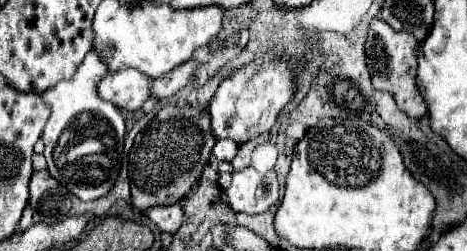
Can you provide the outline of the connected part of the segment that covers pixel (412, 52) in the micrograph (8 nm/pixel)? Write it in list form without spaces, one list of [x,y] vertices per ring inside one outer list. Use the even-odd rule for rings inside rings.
[[[378,17],[372,19],[370,31],[368,31],[368,41],[366,41],[366,57],[368,57],[368,69],[372,75],[372,83],[376,83],[378,89],[390,91],[396,99],[396,103],[400,105],[400,109],[404,109],[404,113],[408,113],[408,117],[412,119],[420,119],[428,113],[426,101],[418,91],[416,85],[416,51],[418,51],[420,43],[416,41],[416,37],[412,37],[412,33],[408,31],[394,31],[386,21],[380,21]]]

